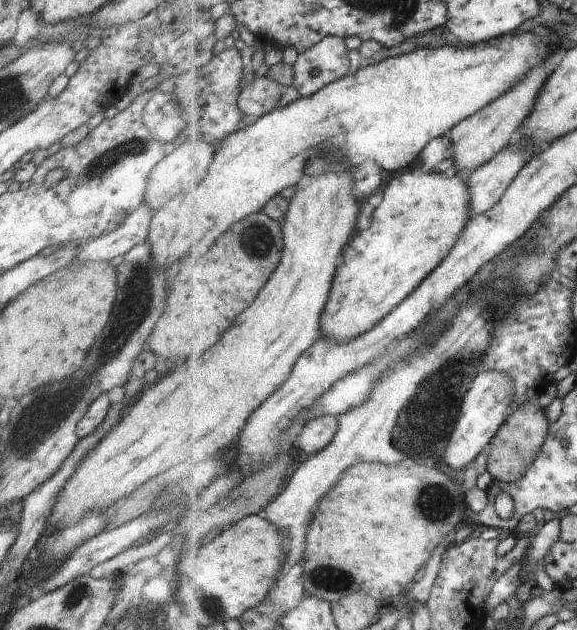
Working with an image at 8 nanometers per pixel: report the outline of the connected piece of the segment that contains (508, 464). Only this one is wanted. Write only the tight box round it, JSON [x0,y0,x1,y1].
[487,396,550,483]

